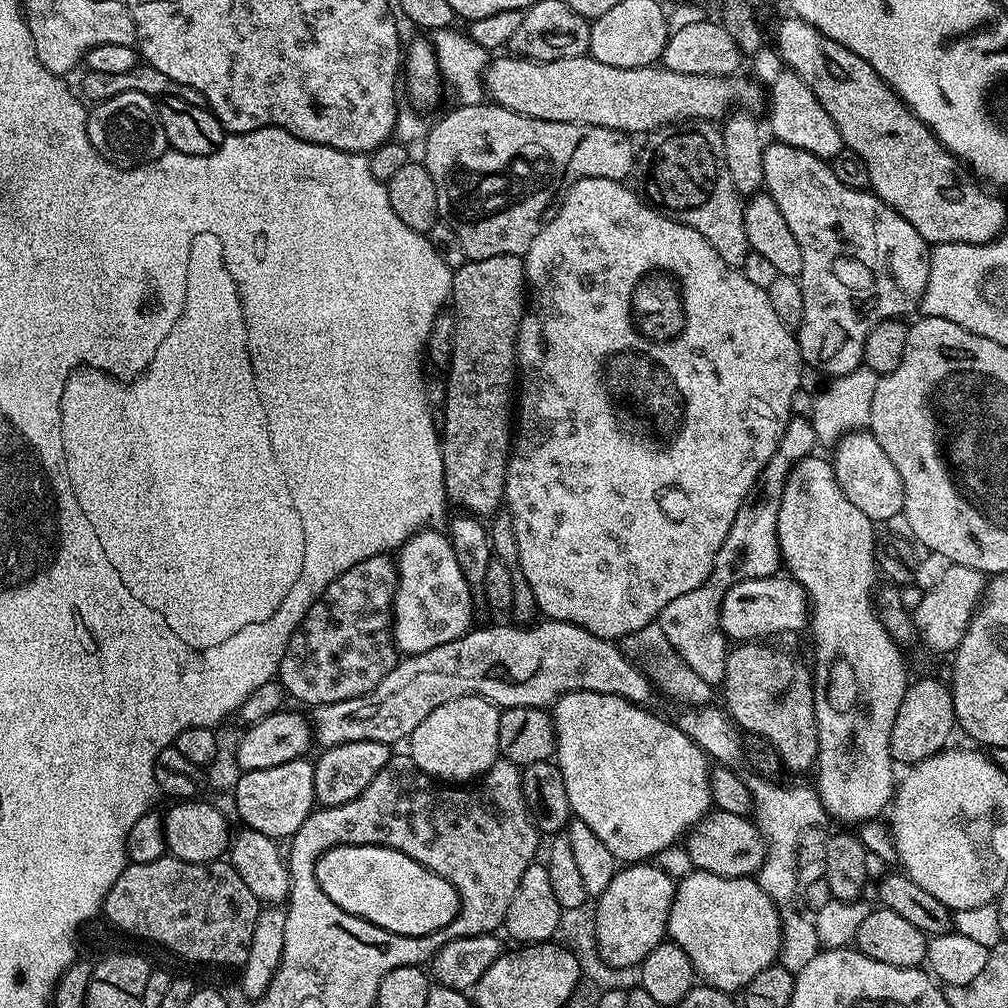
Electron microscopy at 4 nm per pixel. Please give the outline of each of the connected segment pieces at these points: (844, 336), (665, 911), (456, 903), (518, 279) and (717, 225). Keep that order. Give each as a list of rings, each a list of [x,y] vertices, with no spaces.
[[[779,142],[769,143],[764,149],[762,170],[764,171],[764,188],[768,195],[774,198],[774,202],[778,202],[778,210],[782,210],[786,218],[786,226],[794,230],[794,238],[798,238],[798,246],[802,246],[802,270],[798,277],[802,286],[802,302],[804,303],[804,317],[798,329],[801,361],[807,367],[809,364],[810,367],[825,372],[823,375],[828,378],[850,374],[861,367],[864,358],[864,343],[873,326],[882,320],[907,317],[907,312],[915,313],[919,309],[920,299],[926,290],[926,278],[930,274],[928,258],[930,245],[922,238],[922,234],[918,234],[918,230],[914,230],[914,226],[910,226],[910,222],[906,222],[906,218],[902,218],[889,204],[882,202],[879,196],[868,190],[842,186],[842,182],[834,178],[831,163],[825,162],[814,154],[806,154],[806,150],[798,150],[794,146],[786,146]]]
[[[632,862],[614,874],[610,886],[595,901],[597,952],[616,968],[636,968],[654,946],[665,943],[670,906],[677,881],[652,862]]]
[[[343,844],[328,848],[316,863],[315,876],[323,893],[340,909],[403,936],[438,932],[460,910],[460,899],[452,883],[399,849],[379,844]]]
[[[495,256],[494,258],[482,258],[481,260],[469,260],[462,267],[455,269],[452,274],[452,295],[450,297],[450,311],[454,318],[454,350],[452,360],[446,369],[446,383],[444,386],[444,424],[442,420],[442,439],[440,453],[442,454],[442,466],[444,467],[444,489],[449,501],[457,504],[457,509],[463,510],[475,516],[488,516],[499,513],[504,504],[504,483],[506,482],[506,470],[510,445],[514,439],[514,385],[518,380],[518,365],[516,362],[516,335],[520,329],[520,323],[526,311],[526,277],[524,274],[524,262],[519,256]]]
[[[682,120],[657,128],[645,140],[648,141],[644,152],[642,148],[638,156],[638,176],[640,172],[647,203],[659,208],[671,220],[698,230],[698,234],[718,250],[722,262],[743,269],[750,254],[744,204],[741,192],[734,190],[734,181],[726,166],[720,128],[706,120]]]

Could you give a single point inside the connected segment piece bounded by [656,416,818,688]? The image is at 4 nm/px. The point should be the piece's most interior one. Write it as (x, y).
(691, 626)

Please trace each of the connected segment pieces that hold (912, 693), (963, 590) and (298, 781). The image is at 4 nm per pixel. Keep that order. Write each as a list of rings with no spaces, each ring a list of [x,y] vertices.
[[[934,677],[925,680],[913,679],[902,698],[902,706],[898,706],[898,718],[894,718],[894,726],[890,734],[890,750],[893,761],[897,765],[911,766],[930,758],[936,752],[944,751],[952,736],[952,728],[957,727],[954,714],[952,690]]]
[[[948,564],[945,569],[940,581],[923,593],[918,608],[912,612],[912,621],[916,623],[917,637],[921,641],[924,639],[926,647],[951,654],[955,652],[958,642],[962,642],[962,634],[977,612],[986,588],[986,576],[978,570],[970,570],[970,566]]]
[[[308,758],[282,762],[282,766],[270,766],[266,770],[250,770],[241,772],[237,784],[230,792],[236,799],[236,812],[240,815],[240,824],[258,830],[258,834],[266,834],[274,841],[291,838],[306,822],[306,818],[314,810],[316,795],[312,789],[314,770],[313,761]]]

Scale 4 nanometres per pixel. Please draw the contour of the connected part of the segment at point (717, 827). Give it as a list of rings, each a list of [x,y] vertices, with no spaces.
[[[713,811],[689,830],[683,844],[693,869],[726,878],[755,877],[764,862],[763,835],[748,816]]]

